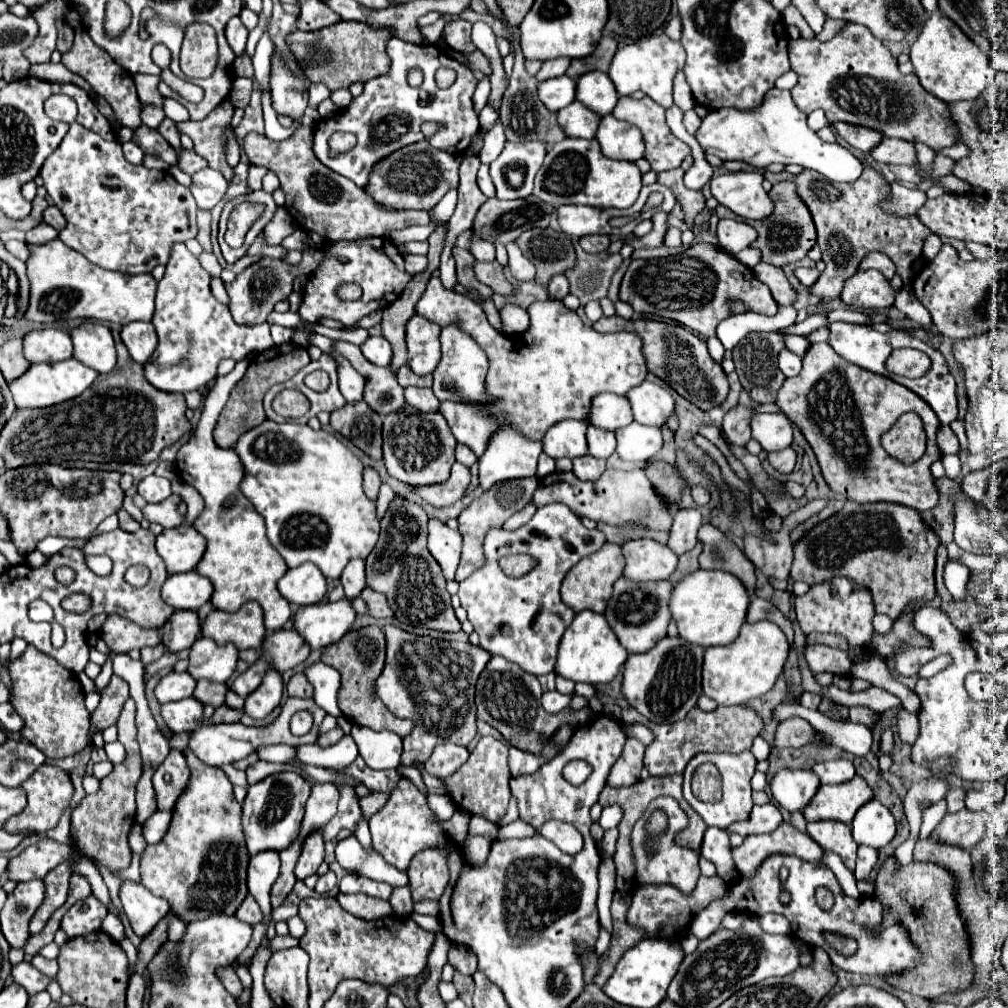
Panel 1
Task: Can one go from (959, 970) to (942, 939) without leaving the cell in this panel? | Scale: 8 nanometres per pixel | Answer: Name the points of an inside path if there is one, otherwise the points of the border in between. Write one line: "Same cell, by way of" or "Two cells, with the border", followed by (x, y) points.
Same cell, by way of (942, 957)

